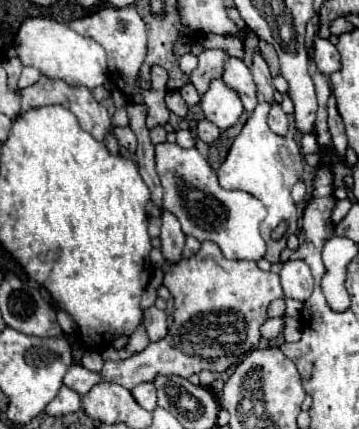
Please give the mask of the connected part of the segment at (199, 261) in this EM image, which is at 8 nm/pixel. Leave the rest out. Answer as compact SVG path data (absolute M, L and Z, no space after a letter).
M202 242L202 248L196 256L188 260L178 260L178 264L172 264L170 270L164 274L164 286L170 290L174 298L174 318L172 326L166 334L166 338L158 342L150 342L150 346L120 362L106 360L102 368L102 376L108 382L116 382L128 390L132 390L136 384L152 382L154 376L182 376L190 378L192 374L198 374L202 370L210 372L224 372L232 364L238 364L242 356L246 356L252 348L260 342L260 326L268 320L266 308L272 300L282 298L282 286L280 276L274 272L262 272L256 262L246 260L226 260L214 242Z

